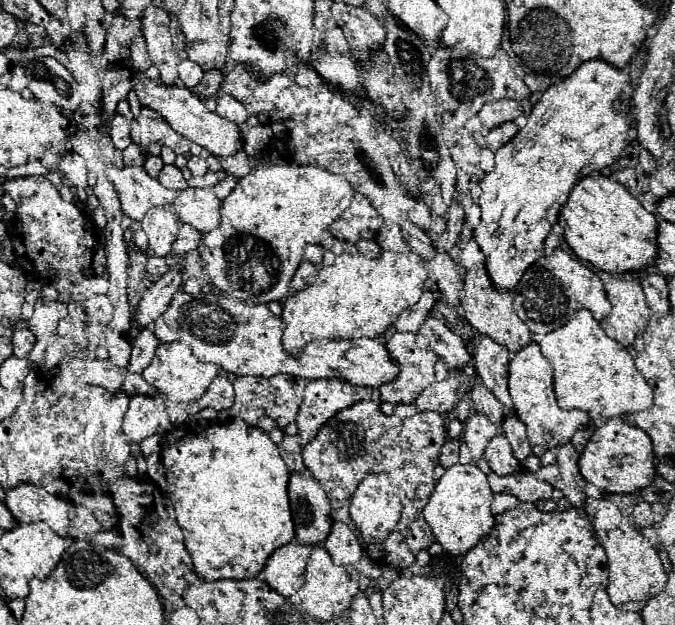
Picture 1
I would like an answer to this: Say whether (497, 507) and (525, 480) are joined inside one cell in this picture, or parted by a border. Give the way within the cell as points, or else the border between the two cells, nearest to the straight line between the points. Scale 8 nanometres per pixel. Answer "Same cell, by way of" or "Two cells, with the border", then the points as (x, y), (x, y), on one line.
Two cells, with the border (493, 494), (503, 492), (511, 493), (513, 496), (516, 496), (519, 499), (519, 502)

